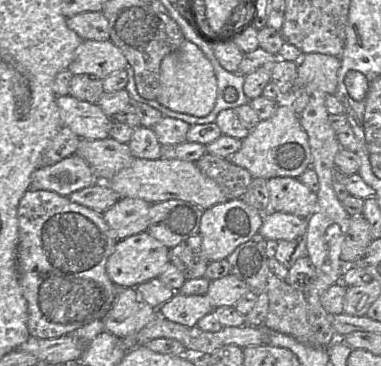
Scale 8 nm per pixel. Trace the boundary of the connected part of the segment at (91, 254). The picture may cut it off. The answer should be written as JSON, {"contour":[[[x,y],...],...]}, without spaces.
{"contour":[[[27,190],[19,201],[17,208],[17,217],[19,223],[19,242],[17,267],[18,278],[22,293],[28,306],[28,330],[32,337],[40,339],[53,339],[72,334],[77,329],[95,321],[102,320],[111,309],[116,298],[116,286],[106,272],[106,263],[109,256],[113,253],[118,240],[105,222],[102,213],[96,212],[90,208],[70,201],[66,196],[61,196],[56,192],[46,190],[32,191]]]}

